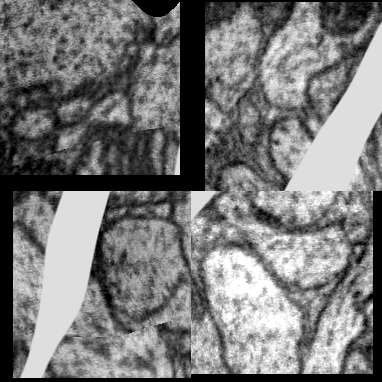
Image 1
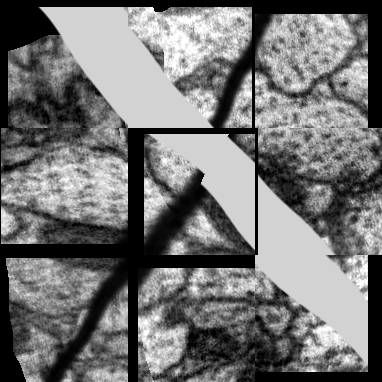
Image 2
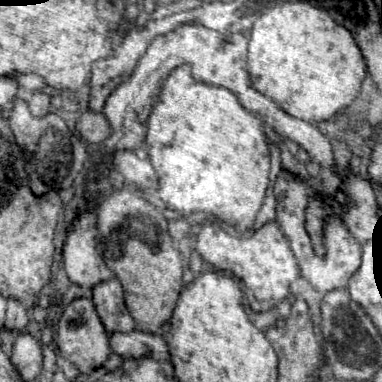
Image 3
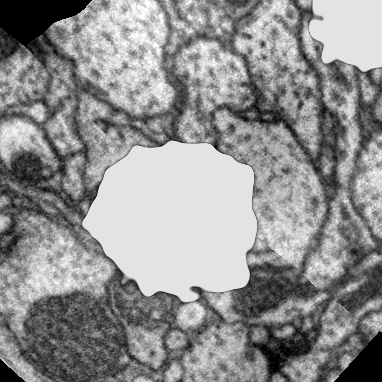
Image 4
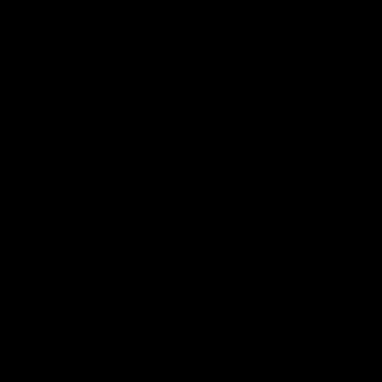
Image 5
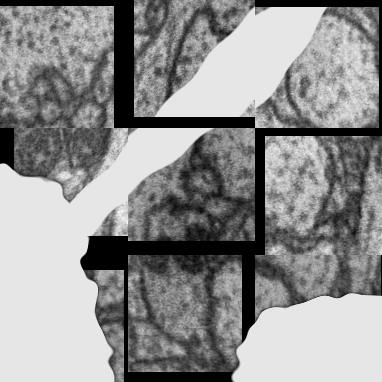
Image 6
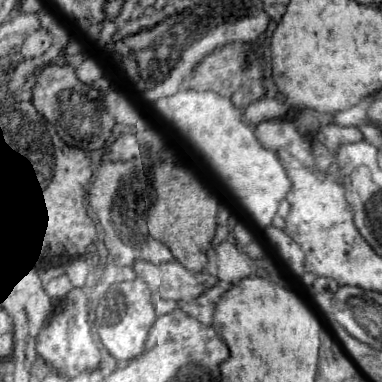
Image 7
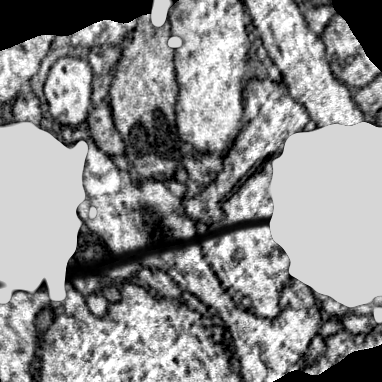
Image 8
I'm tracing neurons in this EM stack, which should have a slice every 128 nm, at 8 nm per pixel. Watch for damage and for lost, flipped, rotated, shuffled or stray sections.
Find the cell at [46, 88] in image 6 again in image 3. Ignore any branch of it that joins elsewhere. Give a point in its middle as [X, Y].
[4, 90]

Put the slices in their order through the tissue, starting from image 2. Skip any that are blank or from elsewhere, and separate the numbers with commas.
2, 1, 8, 6, 3, 4, 7

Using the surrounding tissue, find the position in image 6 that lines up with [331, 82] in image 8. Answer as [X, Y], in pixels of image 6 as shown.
[376, 271]

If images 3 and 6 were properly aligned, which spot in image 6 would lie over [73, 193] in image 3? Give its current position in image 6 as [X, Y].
[105, 155]

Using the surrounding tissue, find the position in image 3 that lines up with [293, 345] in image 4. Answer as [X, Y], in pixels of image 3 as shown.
[115, 0]

